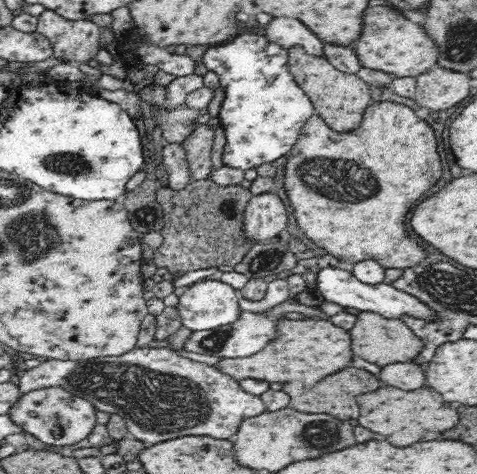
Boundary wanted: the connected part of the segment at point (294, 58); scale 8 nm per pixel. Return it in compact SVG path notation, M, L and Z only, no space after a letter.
M302 47L288 49L288 68L294 82L309 96L315 114L321 116L323 121L336 132L350 132L358 128L366 108L374 101L370 97L372 88L358 75L350 75L338 71L327 57L316 57L308 54Z

